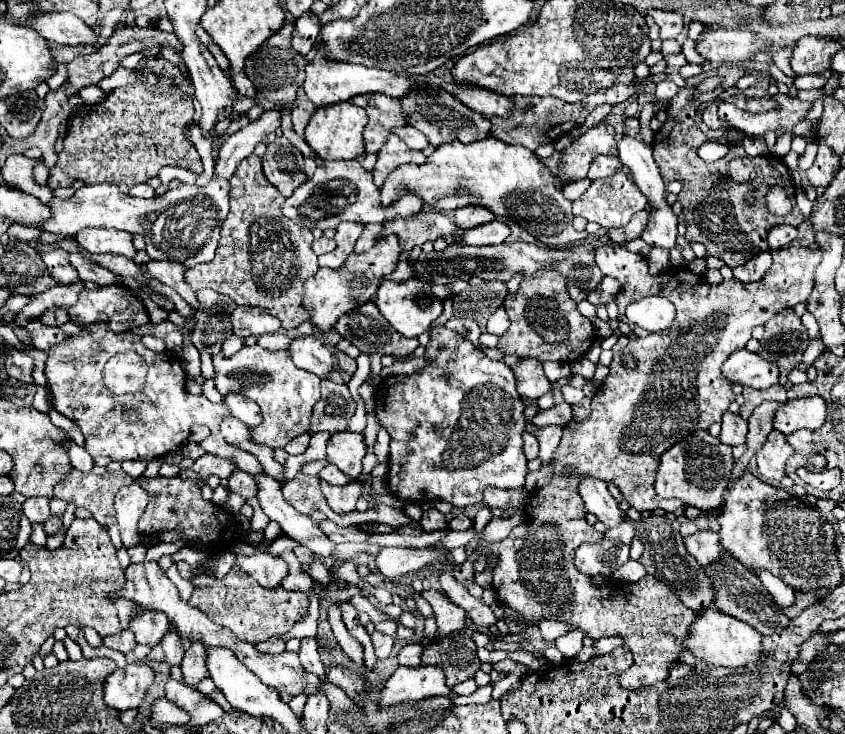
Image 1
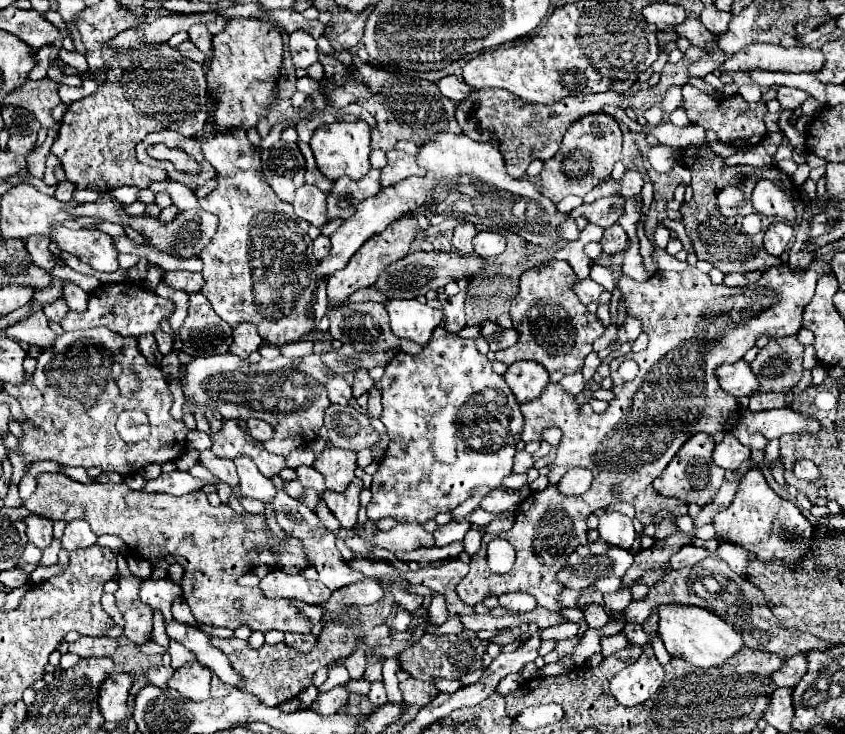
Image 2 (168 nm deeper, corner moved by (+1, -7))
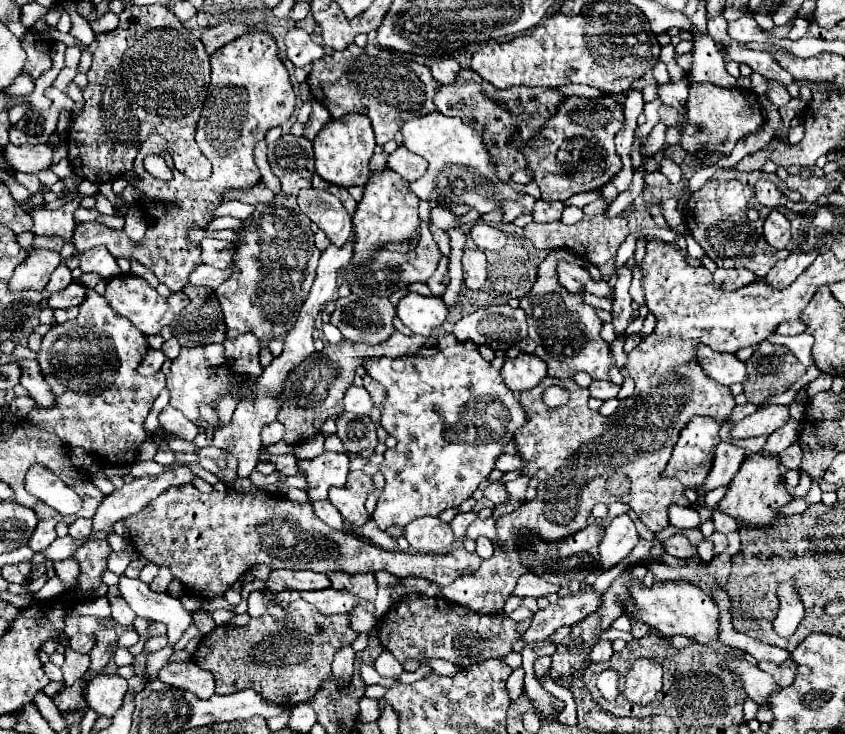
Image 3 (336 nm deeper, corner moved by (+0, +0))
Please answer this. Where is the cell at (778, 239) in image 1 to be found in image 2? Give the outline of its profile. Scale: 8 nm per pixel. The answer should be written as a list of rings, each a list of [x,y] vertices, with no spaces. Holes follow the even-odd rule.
[[[773,222],[767,232],[765,232],[765,250],[771,254],[771,256],[783,256],[783,252],[787,250],[789,246],[789,240],[793,238],[793,228],[785,222]]]

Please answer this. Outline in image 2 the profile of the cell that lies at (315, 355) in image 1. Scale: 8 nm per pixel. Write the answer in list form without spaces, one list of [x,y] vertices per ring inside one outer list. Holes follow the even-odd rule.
[[[333,374],[333,376],[329,378],[329,382],[325,384],[325,388],[327,388],[329,400],[331,400],[333,404],[341,404],[341,406],[349,406],[349,404],[351,404],[351,400],[353,400],[353,390],[351,390],[351,386],[345,382],[343,376]]]

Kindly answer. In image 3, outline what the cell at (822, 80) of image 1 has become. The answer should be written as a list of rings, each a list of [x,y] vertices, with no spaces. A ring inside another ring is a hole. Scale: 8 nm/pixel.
[[[772,85],[770,89],[768,89],[768,93],[766,93],[766,97],[776,105],[776,107],[784,107],[792,97],[790,97],[790,93],[788,93],[788,89],[784,87],[784,85]]]

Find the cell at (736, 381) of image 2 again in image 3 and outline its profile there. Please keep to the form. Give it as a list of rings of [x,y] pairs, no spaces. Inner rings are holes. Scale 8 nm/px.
[[[698,347],[696,357],[698,357],[702,369],[706,371],[706,375],[710,375],[714,381],[718,381],[726,387],[730,387],[734,383],[744,383],[748,379],[746,363],[740,361],[732,353],[718,353],[710,347]]]

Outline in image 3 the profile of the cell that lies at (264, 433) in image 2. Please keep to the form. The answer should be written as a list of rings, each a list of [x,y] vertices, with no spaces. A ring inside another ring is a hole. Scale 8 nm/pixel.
[[[272,421],[272,423],[262,427],[262,443],[264,445],[278,443],[282,439],[282,435],[284,435],[284,427],[278,421]]]

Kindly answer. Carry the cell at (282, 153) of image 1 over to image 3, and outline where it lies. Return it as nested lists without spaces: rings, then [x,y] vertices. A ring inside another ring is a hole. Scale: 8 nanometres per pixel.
[[[284,133],[278,141],[268,145],[268,163],[272,173],[280,179],[284,195],[298,195],[300,189],[312,185],[314,155],[312,143],[306,137]]]

